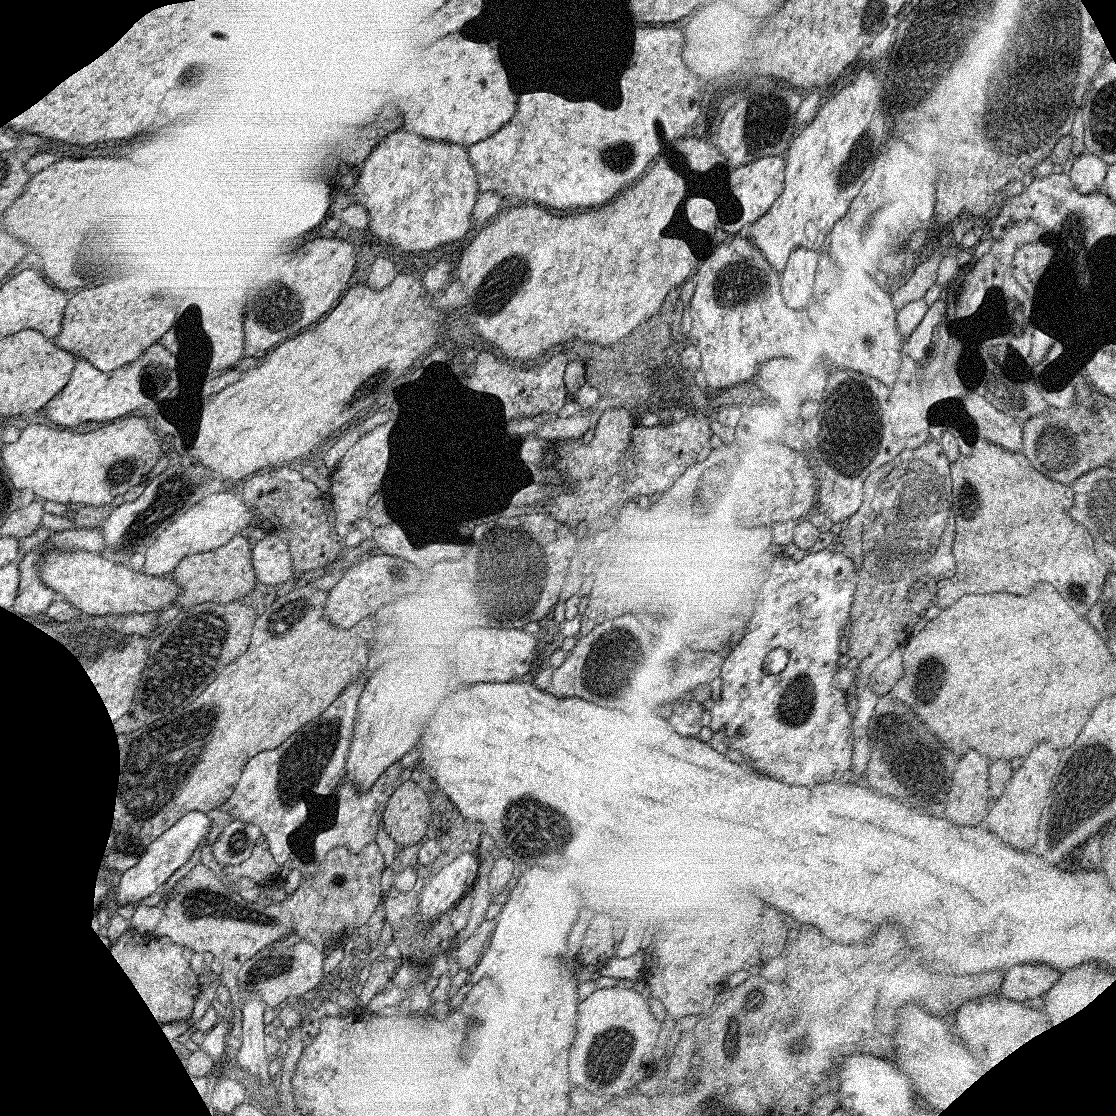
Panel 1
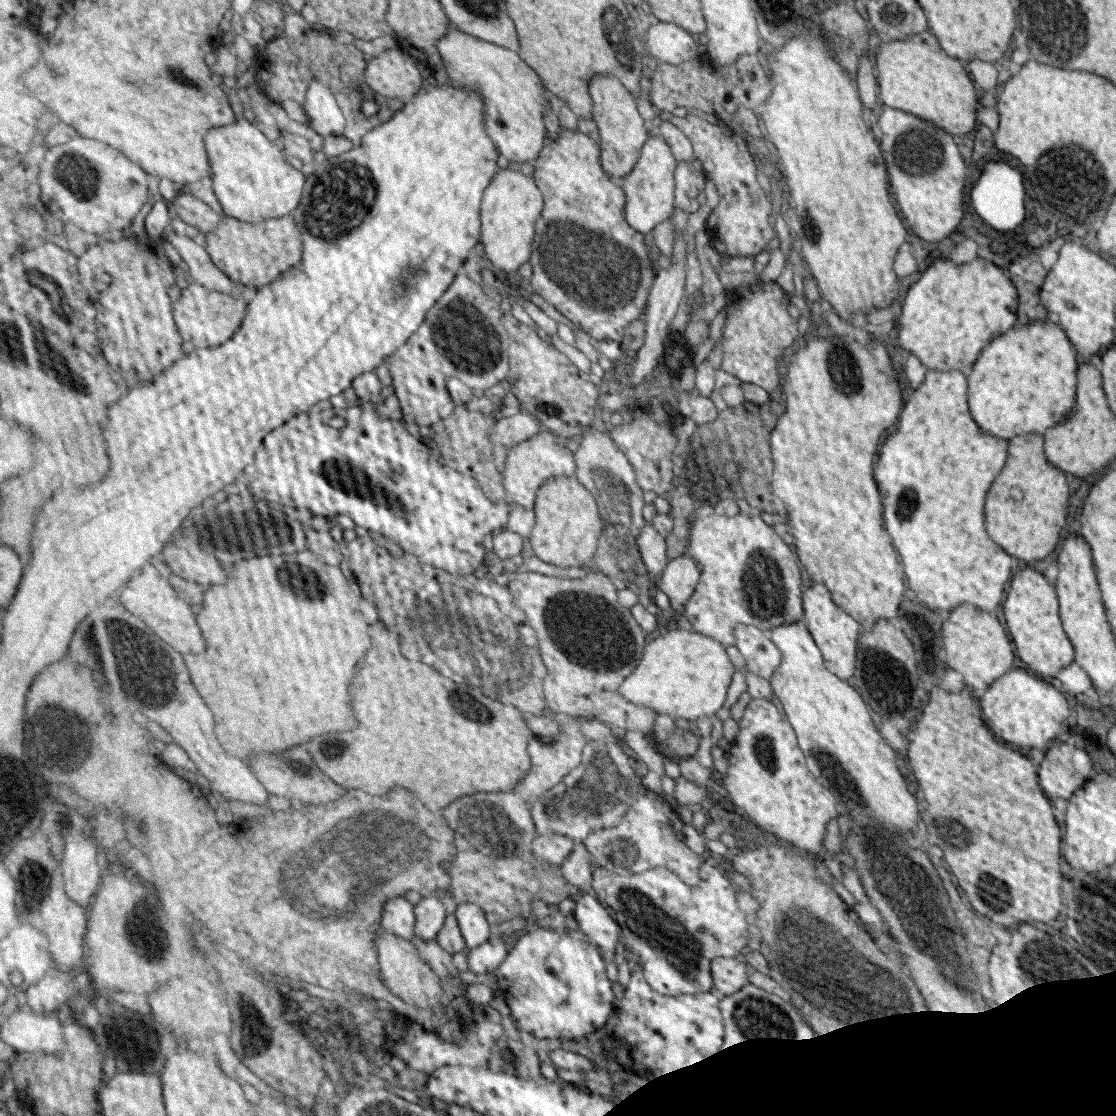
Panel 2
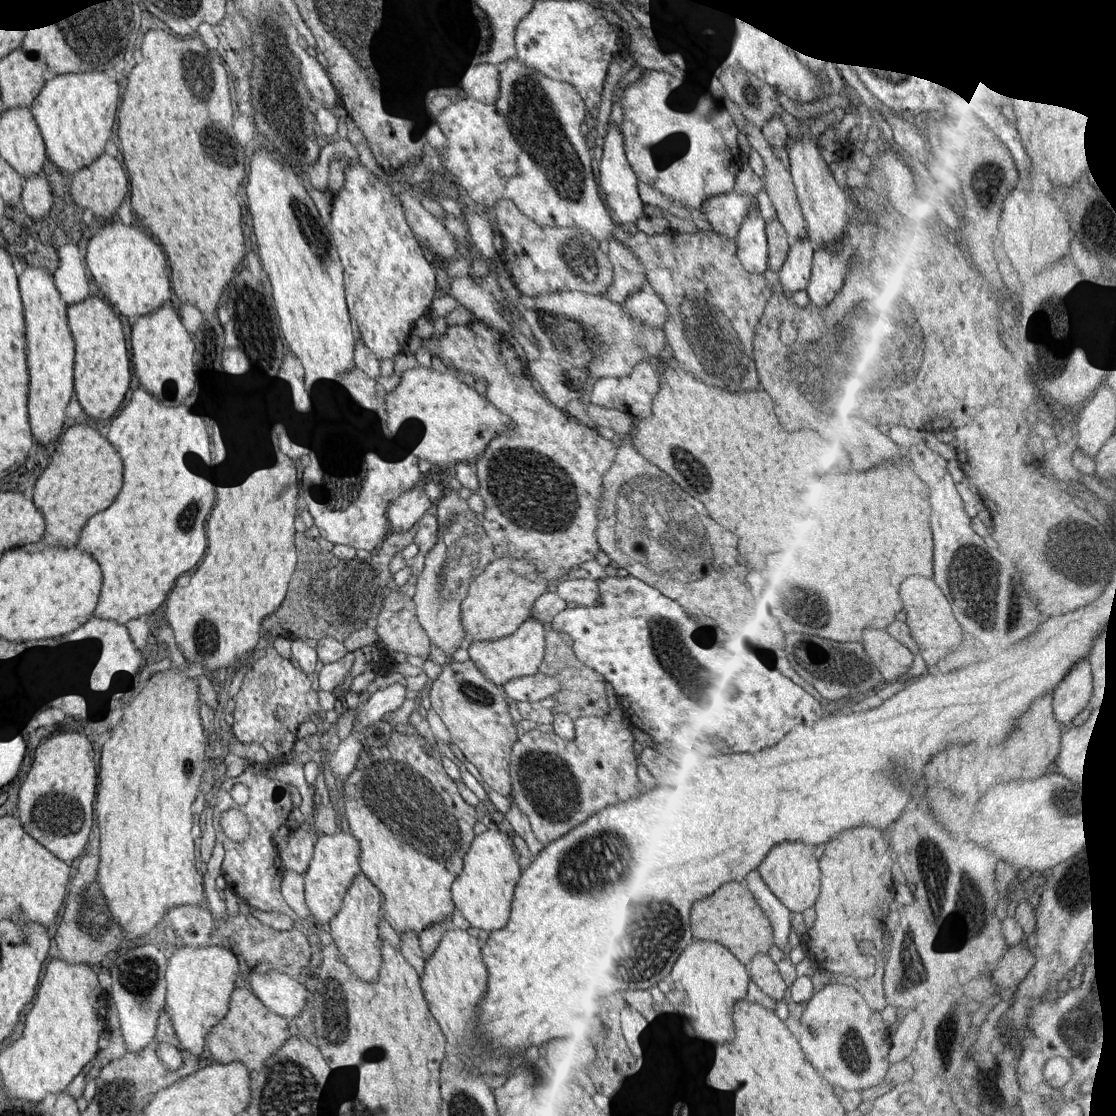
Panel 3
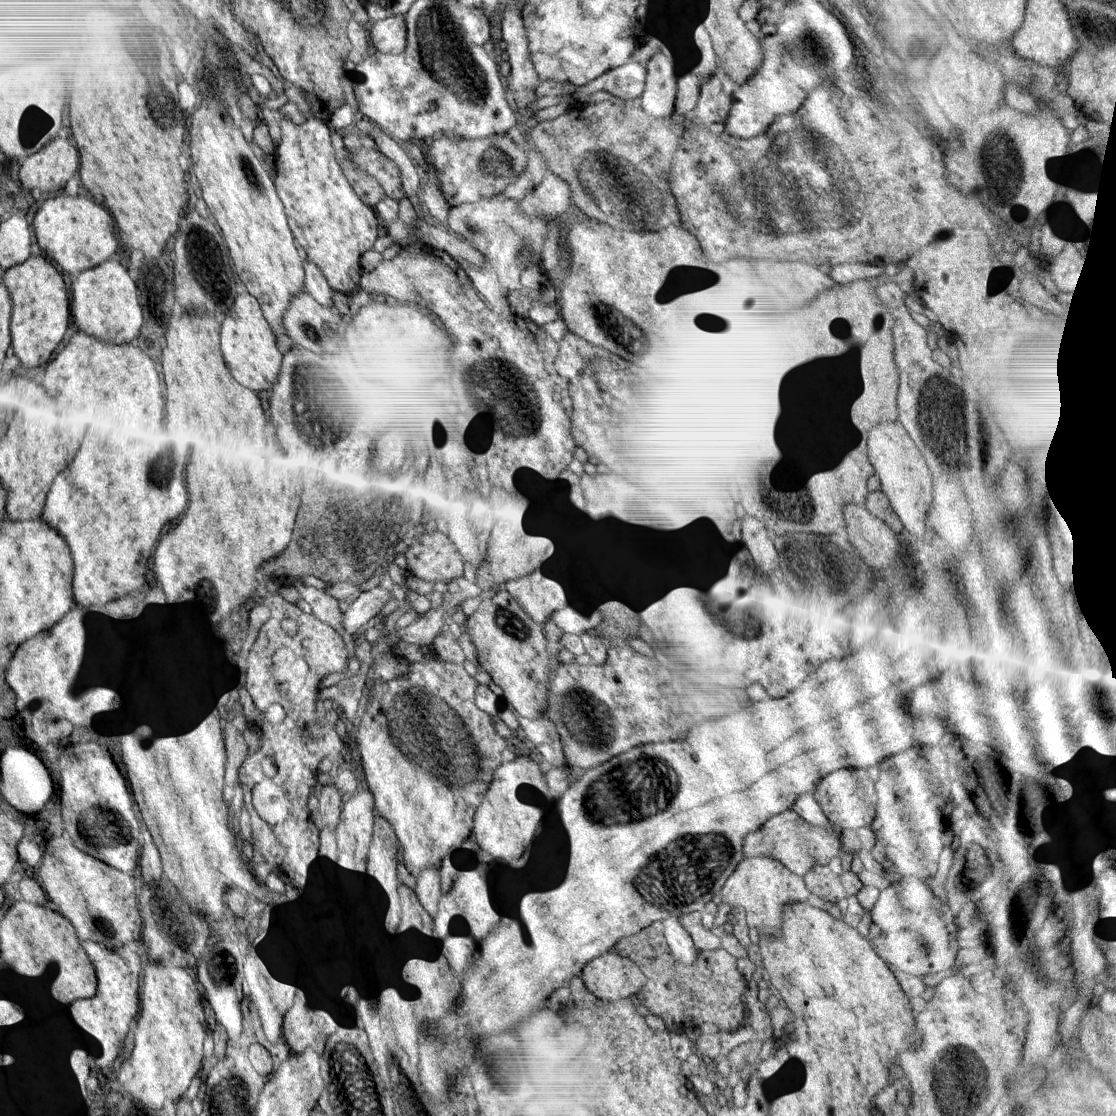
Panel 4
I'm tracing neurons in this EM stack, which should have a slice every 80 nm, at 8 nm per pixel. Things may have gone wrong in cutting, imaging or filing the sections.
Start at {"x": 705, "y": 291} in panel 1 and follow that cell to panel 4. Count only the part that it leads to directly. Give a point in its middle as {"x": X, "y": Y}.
{"x": 328, "y": 412}

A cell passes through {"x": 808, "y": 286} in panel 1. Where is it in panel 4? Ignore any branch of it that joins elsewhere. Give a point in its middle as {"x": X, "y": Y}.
{"x": 309, "y": 324}

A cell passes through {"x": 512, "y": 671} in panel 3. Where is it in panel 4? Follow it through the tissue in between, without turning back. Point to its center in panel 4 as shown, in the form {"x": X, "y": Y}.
{"x": 543, "y": 591}

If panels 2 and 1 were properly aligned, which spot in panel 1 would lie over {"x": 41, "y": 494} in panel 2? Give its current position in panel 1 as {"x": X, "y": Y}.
{"x": 942, "y": 972}

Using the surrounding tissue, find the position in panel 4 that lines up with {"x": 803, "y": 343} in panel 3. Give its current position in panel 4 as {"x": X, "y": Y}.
{"x": 723, "y": 173}

